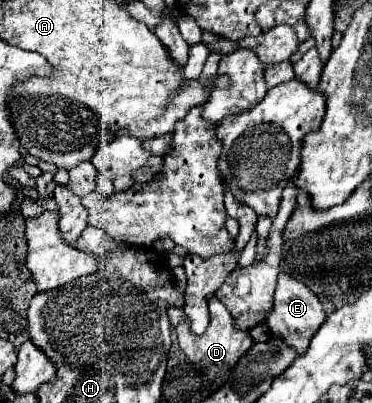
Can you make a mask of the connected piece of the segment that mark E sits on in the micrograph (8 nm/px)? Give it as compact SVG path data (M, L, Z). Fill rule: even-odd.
M284 273L278 277L278 287L276 287L276 293L274 293L274 309L268 313L268 321L266 321L272 335L280 337L298 355L304 355L308 345L310 345L310 339L316 335L316 331L326 321L326 317L328 315L324 311L320 299L304 283L292 279Z

